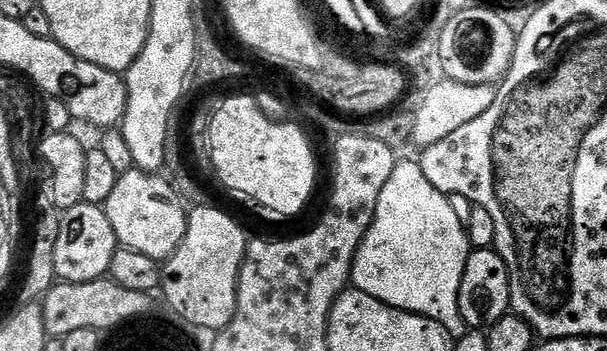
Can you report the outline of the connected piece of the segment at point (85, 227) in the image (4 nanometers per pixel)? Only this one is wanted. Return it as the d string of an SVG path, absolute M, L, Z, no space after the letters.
M83 201L59 215L58 240L54 244L54 268L60 282L98 282L107 275L118 248L114 227L103 206Z

